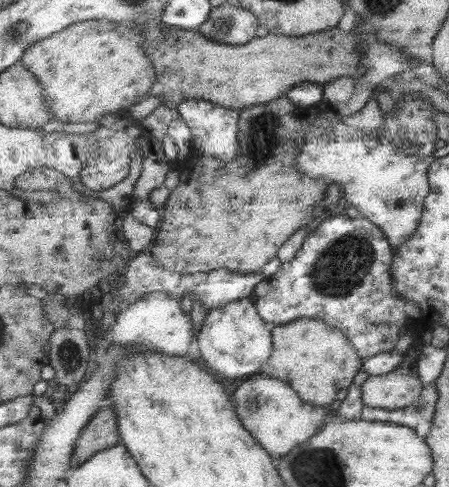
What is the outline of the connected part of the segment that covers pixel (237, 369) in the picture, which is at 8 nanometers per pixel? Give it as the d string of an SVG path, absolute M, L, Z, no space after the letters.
M252 298L239 300L208 312L201 333L196 336L200 361L217 377L239 380L257 375L274 351L273 325L263 320Z

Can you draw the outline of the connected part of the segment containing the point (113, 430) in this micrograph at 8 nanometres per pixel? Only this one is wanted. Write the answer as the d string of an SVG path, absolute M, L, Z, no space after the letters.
M113 405L101 408L93 416L93 420L89 420L85 430L79 434L71 468L77 469L97 452L121 444L121 433L117 422L117 411L113 409Z

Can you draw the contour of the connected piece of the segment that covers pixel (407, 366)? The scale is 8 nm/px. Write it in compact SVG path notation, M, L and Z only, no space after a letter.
M407 354L393 372L370 375L361 385L365 407L399 410L417 403L424 392L419 365L419 358Z

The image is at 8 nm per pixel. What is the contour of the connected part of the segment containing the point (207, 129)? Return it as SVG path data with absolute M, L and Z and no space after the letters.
M185 100L177 105L179 116L191 128L193 134L193 146L196 153L211 158L224 159L233 162L233 158L241 152L241 140L239 140L239 112L235 109L225 108L209 100Z

